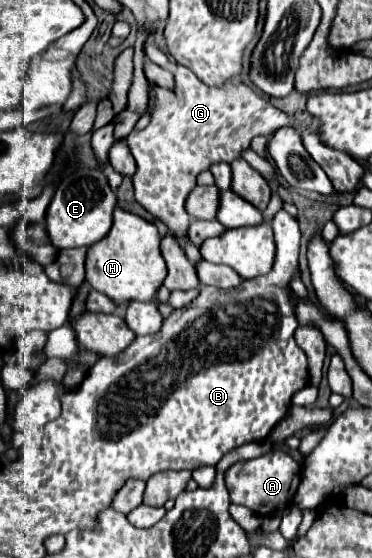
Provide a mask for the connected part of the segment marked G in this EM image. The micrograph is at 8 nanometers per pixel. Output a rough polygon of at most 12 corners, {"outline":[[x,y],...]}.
{"outline":[[184,66],[128,134],[136,200],[178,240],[196,176],[298,124]]}

